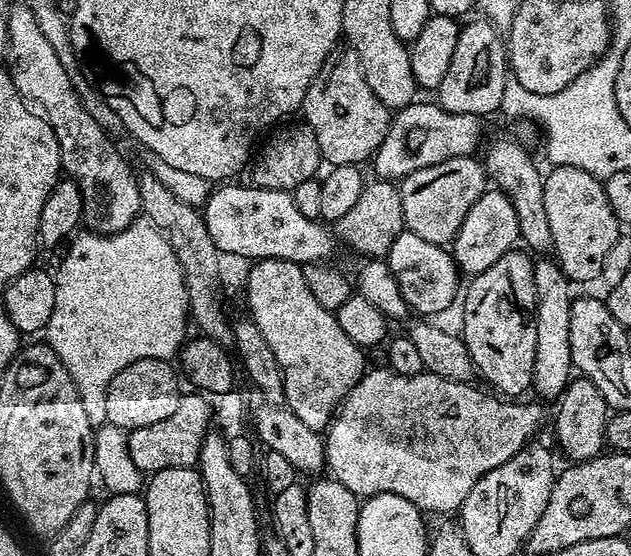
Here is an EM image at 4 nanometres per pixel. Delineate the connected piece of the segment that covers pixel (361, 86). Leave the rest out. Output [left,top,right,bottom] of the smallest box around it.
[301,46,392,166]

